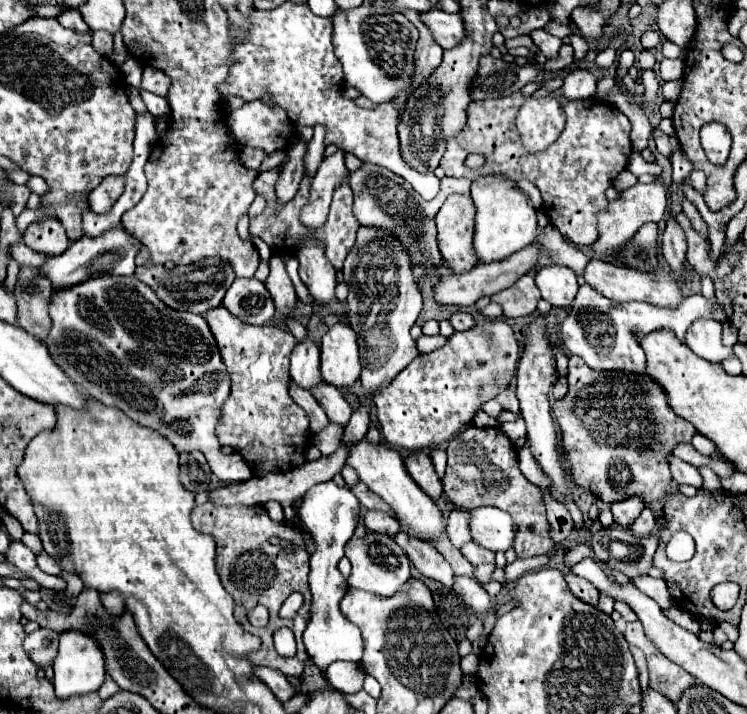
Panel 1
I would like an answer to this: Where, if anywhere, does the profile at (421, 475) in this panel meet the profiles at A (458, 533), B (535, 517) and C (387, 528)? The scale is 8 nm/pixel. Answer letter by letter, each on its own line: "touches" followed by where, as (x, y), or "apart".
A: apart
B: touches (442, 486)
C: apart

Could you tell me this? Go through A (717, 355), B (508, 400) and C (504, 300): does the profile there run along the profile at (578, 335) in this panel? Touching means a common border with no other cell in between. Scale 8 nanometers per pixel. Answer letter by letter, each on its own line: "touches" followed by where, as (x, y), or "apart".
A: touches (697, 319)
B: apart
C: apart

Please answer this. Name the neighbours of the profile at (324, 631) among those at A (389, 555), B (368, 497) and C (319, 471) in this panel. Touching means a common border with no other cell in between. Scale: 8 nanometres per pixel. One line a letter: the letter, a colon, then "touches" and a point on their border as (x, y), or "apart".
A: touches (346, 544)
B: touches (355, 496)
C: touches (314, 485)

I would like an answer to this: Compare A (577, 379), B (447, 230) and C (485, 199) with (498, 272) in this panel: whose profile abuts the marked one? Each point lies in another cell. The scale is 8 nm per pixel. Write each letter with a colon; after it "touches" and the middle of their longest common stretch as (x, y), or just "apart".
A: apart
B: touches (463, 271)
C: touches (508, 256)

